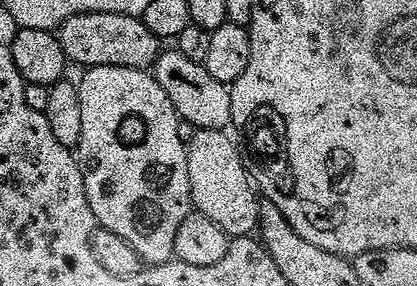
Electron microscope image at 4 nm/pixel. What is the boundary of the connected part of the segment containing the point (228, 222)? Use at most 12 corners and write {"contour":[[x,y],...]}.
{"contour":[[200,129],[187,145],[194,212],[228,237],[259,227],[240,146]]}

